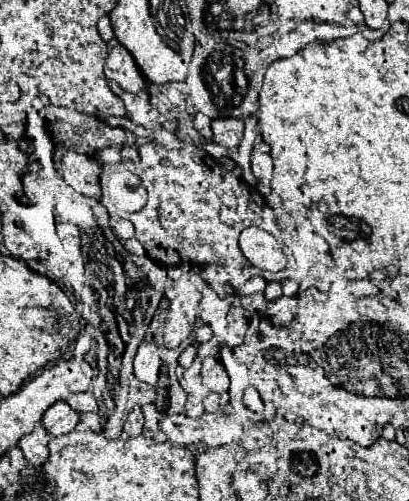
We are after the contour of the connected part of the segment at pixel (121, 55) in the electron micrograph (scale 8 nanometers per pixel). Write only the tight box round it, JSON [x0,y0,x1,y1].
[104,45,144,93]

